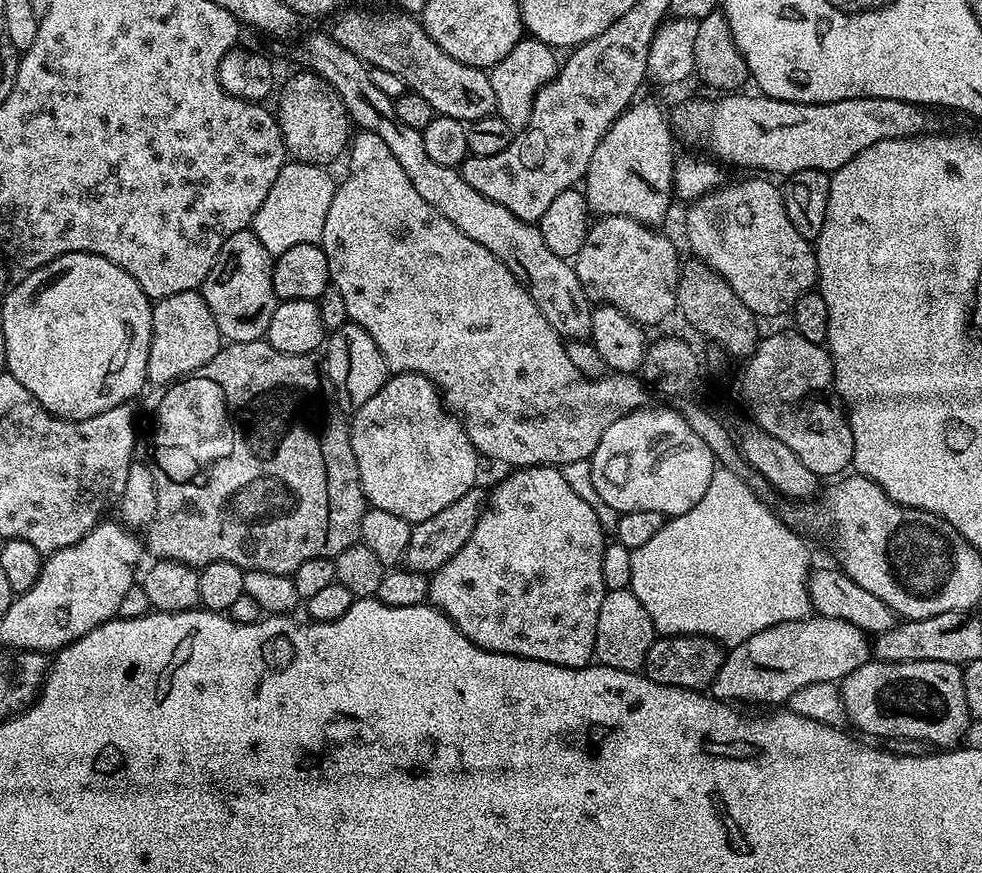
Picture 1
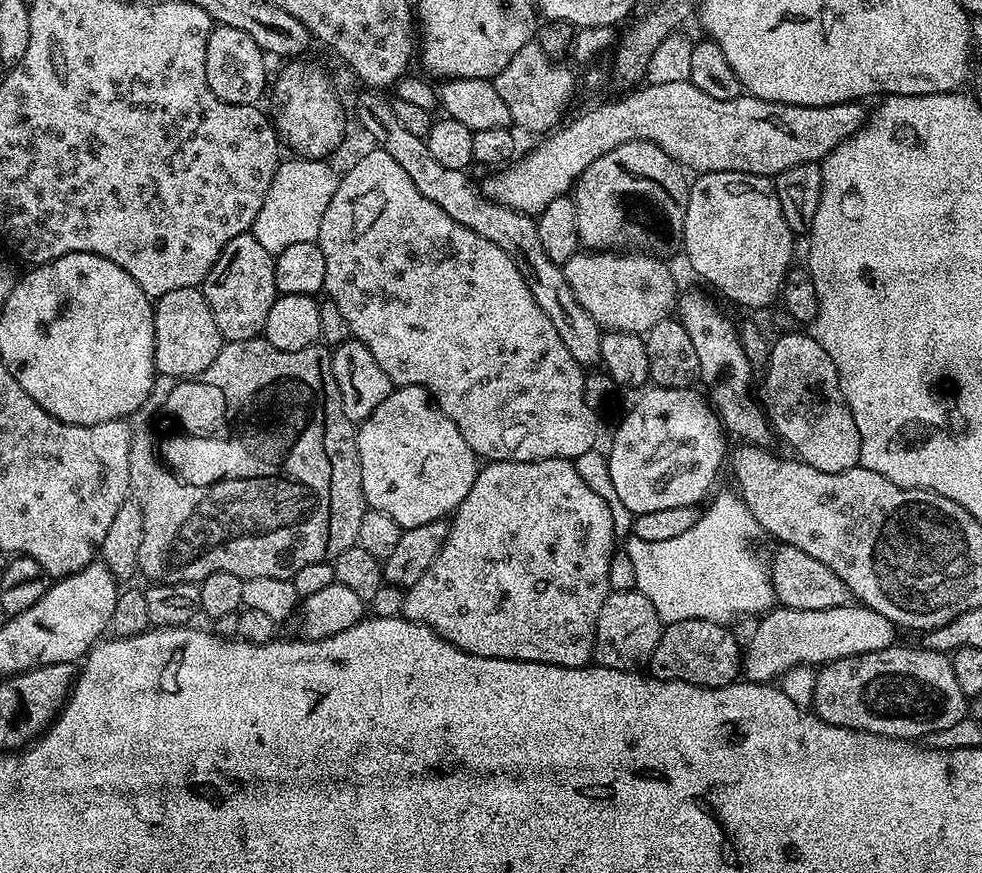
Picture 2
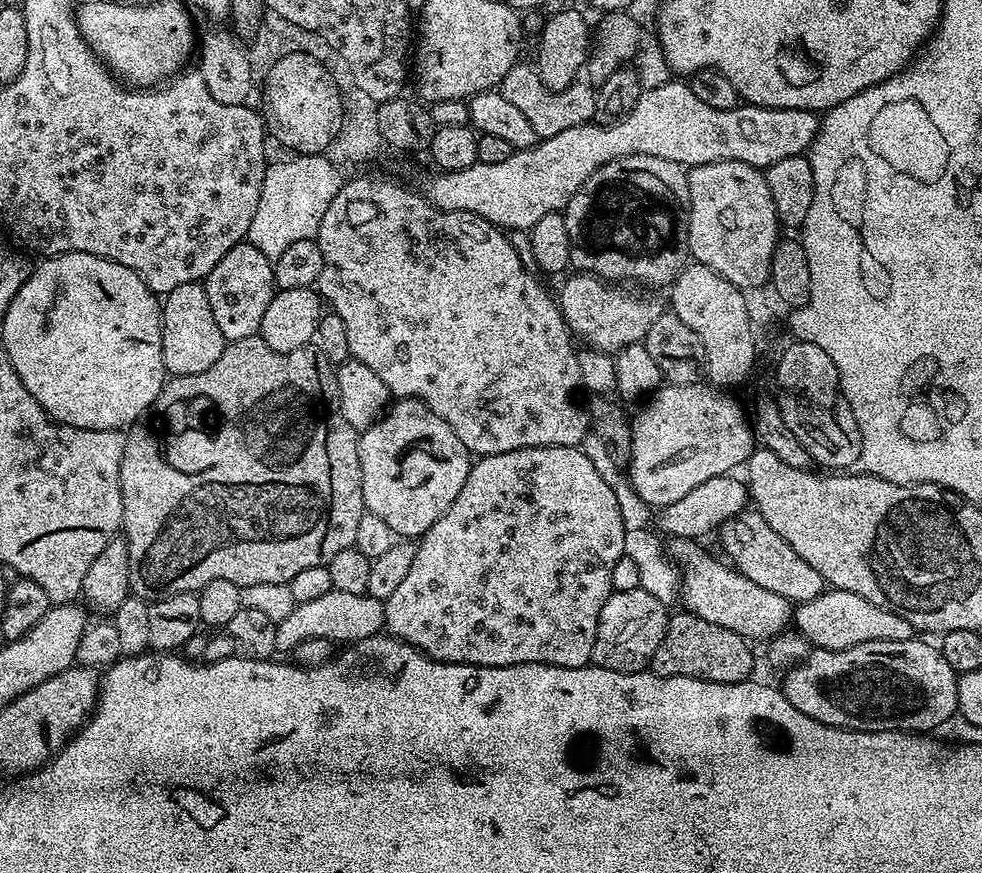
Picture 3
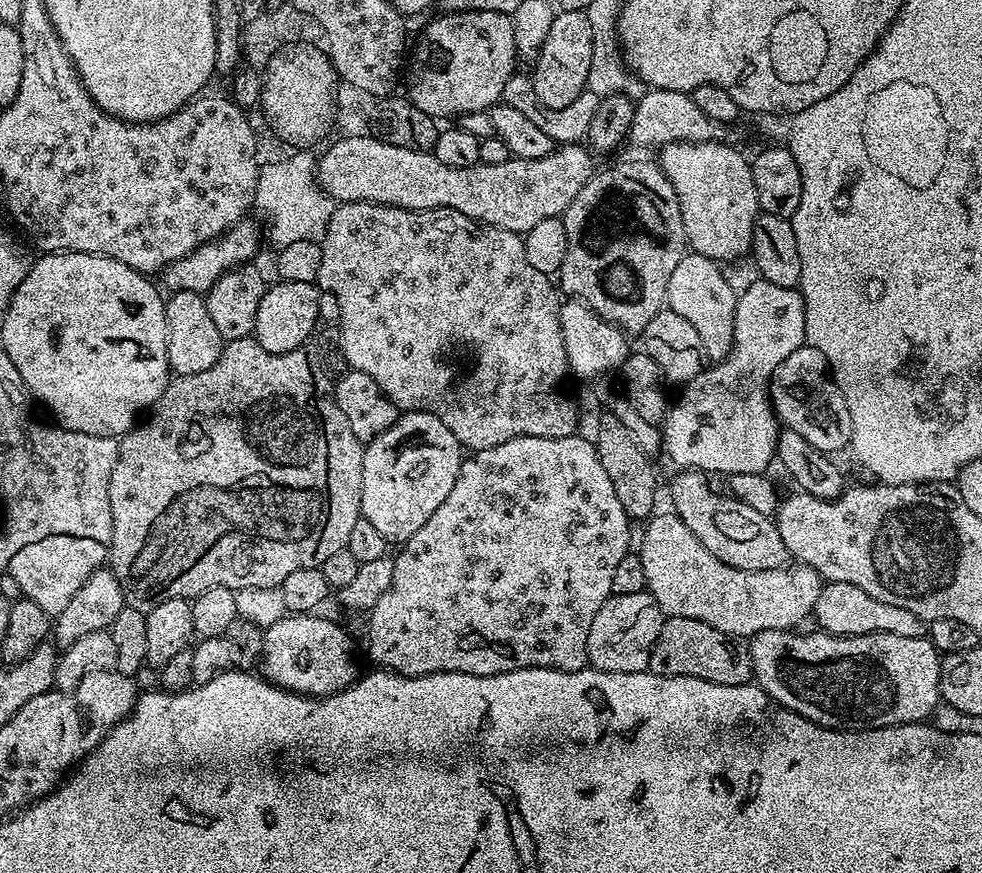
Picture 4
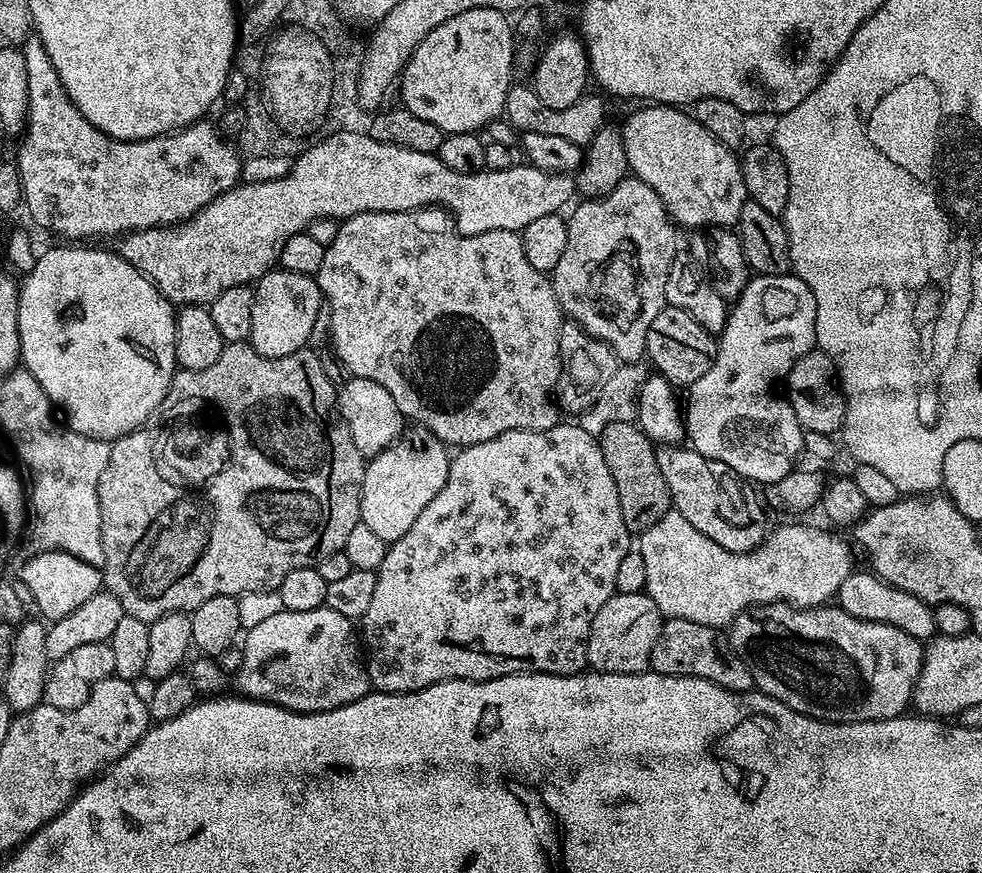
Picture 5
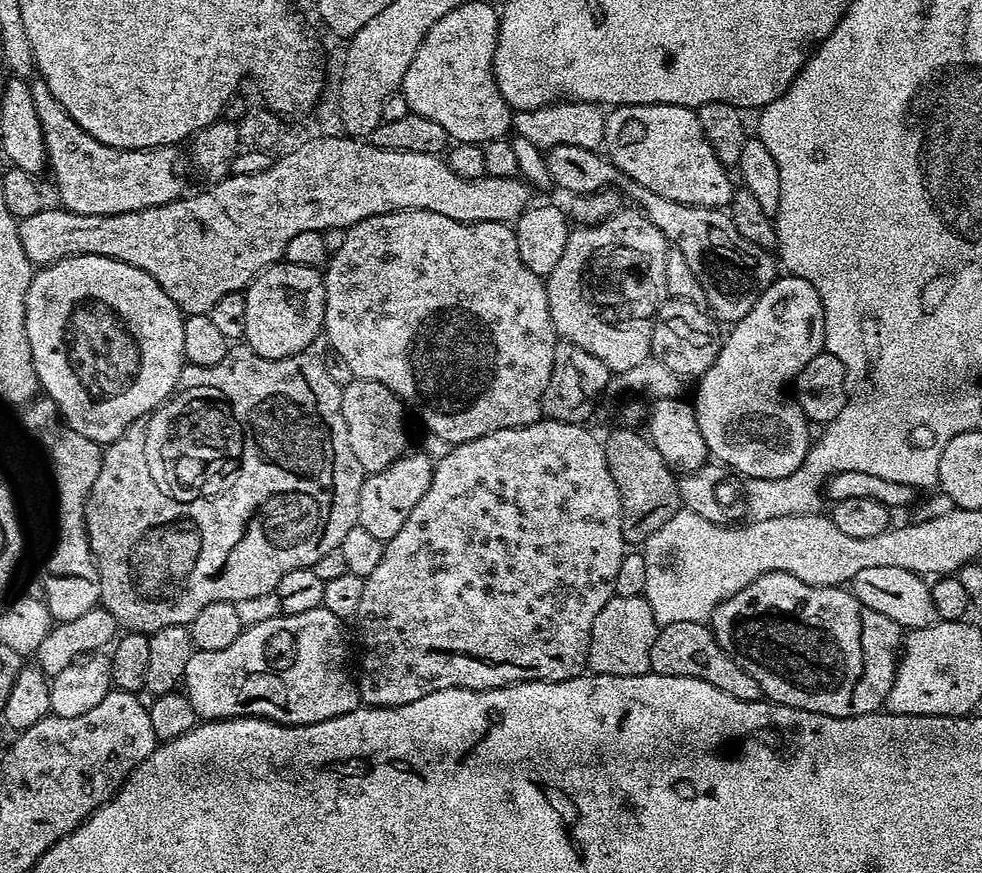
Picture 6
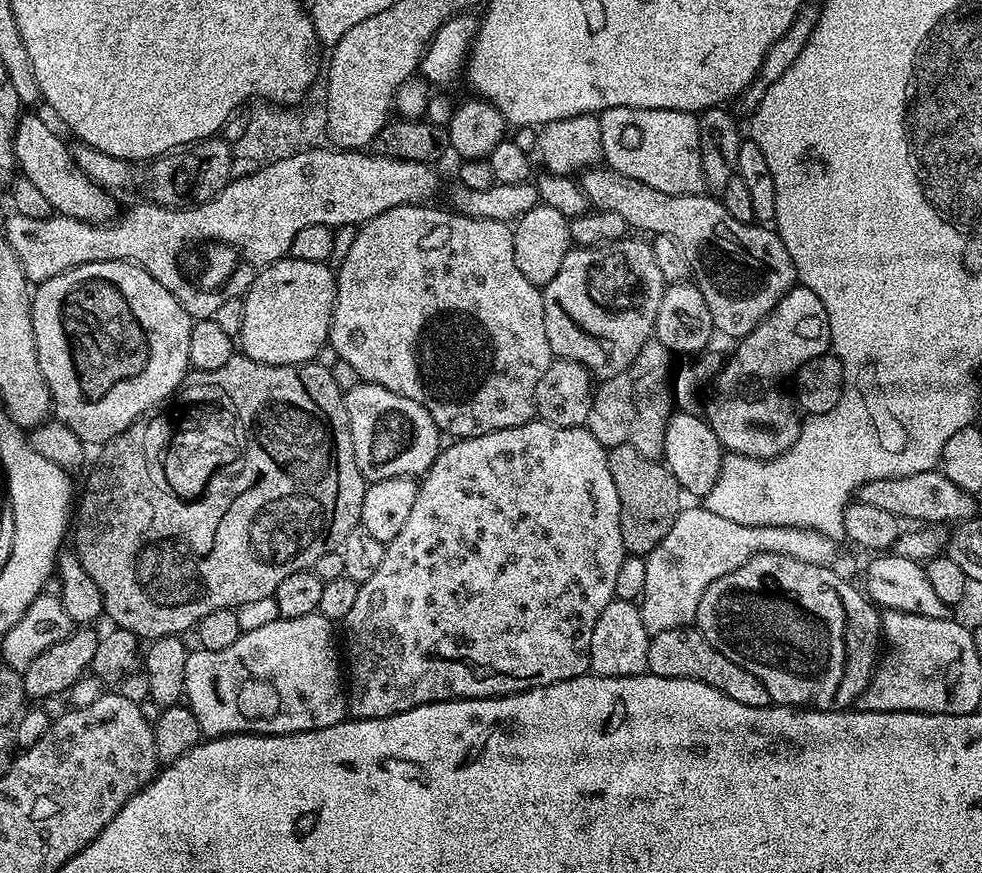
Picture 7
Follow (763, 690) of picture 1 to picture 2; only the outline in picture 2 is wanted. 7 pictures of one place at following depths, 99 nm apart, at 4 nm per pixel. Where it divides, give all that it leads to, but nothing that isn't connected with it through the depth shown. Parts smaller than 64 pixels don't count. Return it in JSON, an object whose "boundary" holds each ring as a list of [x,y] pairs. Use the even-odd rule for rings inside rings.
{"boundary":[[[853,602],[847,604],[846,606],[834,606],[834,610],[794,610],[793,608],[785,608],[783,606],[773,607],[771,610],[763,613],[759,617],[756,629],[752,632],[752,637],[749,638],[748,644],[746,640],[746,647],[742,652],[742,676],[745,681],[751,682],[753,684],[767,684],[769,682],[779,681],[781,676],[786,671],[785,666],[788,668],[792,667],[802,667],[804,665],[811,666],[823,666],[825,664],[832,664],[835,660],[841,660],[842,658],[850,658],[851,656],[861,656],[862,654],[874,654],[878,650],[886,650],[887,648],[893,647],[897,643],[896,632],[898,633],[897,625],[890,622],[890,618],[886,618],[882,614],[878,614],[878,610],[870,610],[865,608],[863,604],[859,602]]]}

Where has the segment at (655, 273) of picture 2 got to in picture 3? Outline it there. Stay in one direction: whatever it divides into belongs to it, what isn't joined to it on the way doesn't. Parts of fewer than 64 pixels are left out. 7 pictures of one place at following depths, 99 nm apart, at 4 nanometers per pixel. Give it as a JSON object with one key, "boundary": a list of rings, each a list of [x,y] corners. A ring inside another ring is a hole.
{"boundary":[[[576,272],[563,277],[564,285],[558,292],[560,312],[564,322],[577,337],[584,339],[583,343],[589,348],[600,352],[615,354],[626,346],[643,342],[650,326],[658,322],[658,318],[666,311],[666,304],[659,300],[659,295],[648,294],[643,300],[640,296],[631,296],[627,287],[617,286],[599,276],[591,276],[588,272]]]}

